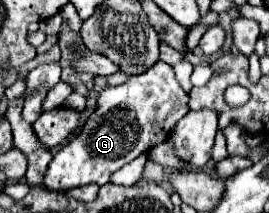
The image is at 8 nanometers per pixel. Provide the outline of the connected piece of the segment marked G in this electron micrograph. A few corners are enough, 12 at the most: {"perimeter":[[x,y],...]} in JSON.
{"perimeter":[[159,60],[105,88],[47,190],[109,184],[189,112]]}

